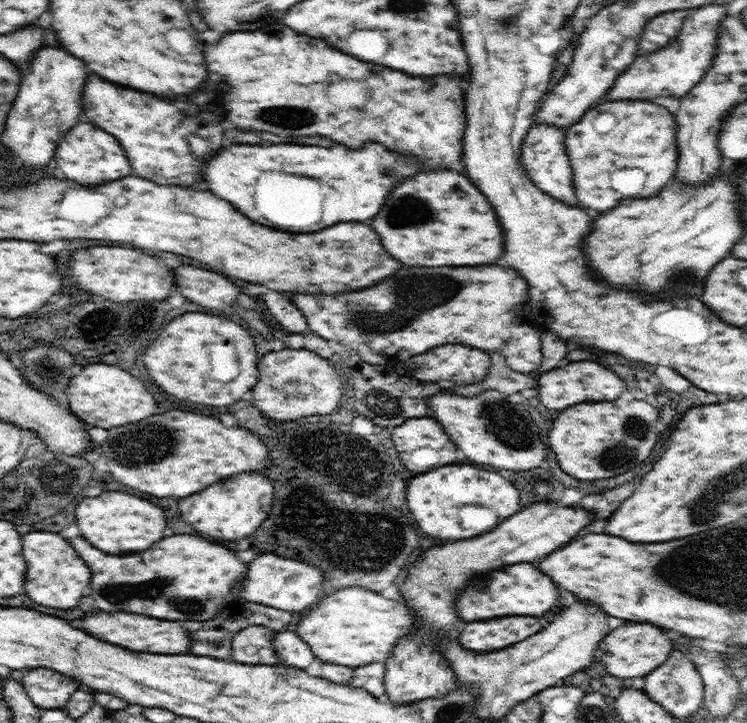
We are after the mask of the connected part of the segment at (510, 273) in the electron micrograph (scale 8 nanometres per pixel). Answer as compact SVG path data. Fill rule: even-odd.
M490 264L490 266L466 266L466 268L408 268L408 266L404 266L398 272L394 272L394 276L390 276L388 280L382 280L376 286L370 286L370 288L344 292L344 294L332 294L332 296L328 296L328 294L292 294L292 302L308 318L307 325L310 331L326 340L335 340L340 344L343 343L356 349L366 362L373 365L382 366L382 364L386 365L388 362L396 360L405 361L411 356L422 354L422 352L426 352L434 346L442 346L442 344L466 344L466 346L474 346L474 348L480 348L480 350L486 350L486 352L498 350L498 352L504 354L510 368L523 373L532 372L543 362L540 329L538 329L538 326L532 328L528 325L528 312L524 310L524 306L528 304L528 284L526 284L526 280L522 280L522 276L518 272L514 272L514 268L500 268L500 266L494 266L494 264Z

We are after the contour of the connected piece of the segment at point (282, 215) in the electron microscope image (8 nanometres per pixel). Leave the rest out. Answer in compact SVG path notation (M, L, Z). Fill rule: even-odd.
M234 144L206 164L204 178L216 196L232 202L254 222L284 232L314 232L336 222L372 220L394 184L416 172L428 171L424 166L423 162L414 164L388 152L380 144L366 144L360 150L350 150L342 144L332 148Z

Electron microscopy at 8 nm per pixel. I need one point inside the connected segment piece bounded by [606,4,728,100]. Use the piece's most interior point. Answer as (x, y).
(672, 71)

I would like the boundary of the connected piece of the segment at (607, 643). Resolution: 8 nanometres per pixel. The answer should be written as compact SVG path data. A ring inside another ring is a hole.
M626 621L626 624L613 629L606 635L606 640L602 640L599 649L607 673L614 674L621 680L645 677L653 672L654 668L660 667L673 652L672 640L662 632L662 628L640 621Z

